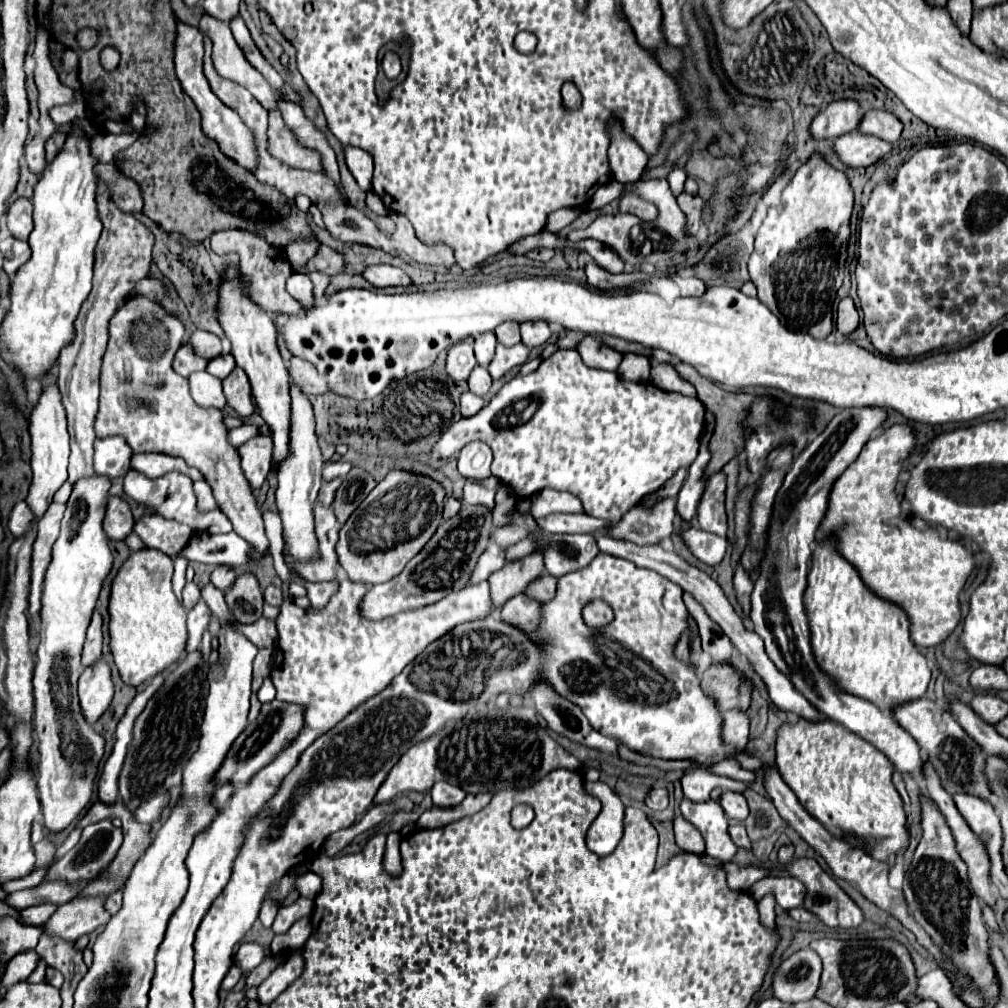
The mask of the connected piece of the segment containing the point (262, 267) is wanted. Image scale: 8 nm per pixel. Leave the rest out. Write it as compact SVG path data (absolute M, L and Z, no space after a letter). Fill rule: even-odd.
M225 230L225 232L213 234L213 252L217 252L217 254L237 252L239 254L241 272L245 274L245 278L251 286L251 298L265 312L269 312L269 314L301 314L299 302L295 302L295 298L289 296L287 290L285 290L285 282L293 274L293 268L287 260L285 250L269 246L269 242L259 234L253 234L253 232L247 232L247 230Z

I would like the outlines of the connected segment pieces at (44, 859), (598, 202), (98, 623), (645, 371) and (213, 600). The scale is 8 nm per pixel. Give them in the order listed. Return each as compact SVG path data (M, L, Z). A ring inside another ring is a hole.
M45 838L37 844L34 844L33 850L36 856L36 863L34 868L35 871L38 868L43 867L53 861L56 852L56 846ZM39 844L42 844L42 848L39 846Z
M617 180L607 182L605 186L601 186L601 188L593 194L593 198L591 198L591 202L589 202L589 210L601 210L601 208L607 206L609 202L621 198L623 192L625 192L625 184L621 184L621 182L617 182Z
M93 612L93 620L87 630L85 650L83 650L83 666L93 664L97 658L101 658L101 646L103 646L103 616L101 612Z
M625 354L619 366L619 376L633 382L647 382L651 372L651 362L639 354Z
M207 582L203 588L201 588L201 596L203 600L209 604L209 608L213 610L213 614L223 622L223 620L233 620L231 614L227 612L227 602L225 602L225 592L217 590L211 582Z

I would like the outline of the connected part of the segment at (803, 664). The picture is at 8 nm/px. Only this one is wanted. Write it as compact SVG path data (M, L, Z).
M861 406L861 408L845 408L841 410L829 424L827 428L793 460L793 464L789 466L785 480L777 492L775 504L773 504L773 514L771 514L771 522L769 522L769 530L767 530L767 540L765 540L765 550L763 550L763 560L757 566L757 580L755 580L755 590L751 594L751 614L749 618L755 624L755 632L763 638L765 642L765 652L769 654L769 658L773 660L773 664L793 682L793 686L805 694L805 698L809 698L809 702L813 702L813 706L817 706L817 710L827 716L829 720L843 724L845 728L849 728L851 732L855 732L857 736L861 736L863 740L871 742L875 748L879 748L893 764L895 770L901 772L909 772L911 776L915 776L917 780L921 780L921 770L923 770L923 756L921 756L921 748L917 744L917 740L905 730L901 728L893 716L889 716L889 712L879 710L877 706L873 706L871 702L857 698L845 690L841 690L831 676L827 676L815 656L813 656L813 648L811 648L811 630L809 630L809 618L807 618L807 610L803 604L803 594L807 588L807 572L809 572L809 556L811 556L811 544L817 538L817 530L821 526L821 520L827 512L827 504L829 504L829 492L835 484L835 480L845 472L845 468L857 460L857 456L861 454L863 446L869 442L869 438L873 436L873 432L877 428L881 428L887 422L889 412L881 406Z

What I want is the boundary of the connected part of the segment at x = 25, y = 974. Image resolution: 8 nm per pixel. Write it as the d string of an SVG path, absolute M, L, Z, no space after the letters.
M29 950L29 952L21 952L17 954L17 958L13 958L13 962L9 962L7 970L5 970L5 976L1 980L1 986L9 988L17 982L23 982L31 976L31 972L37 968L41 956L35 952L35 950Z

